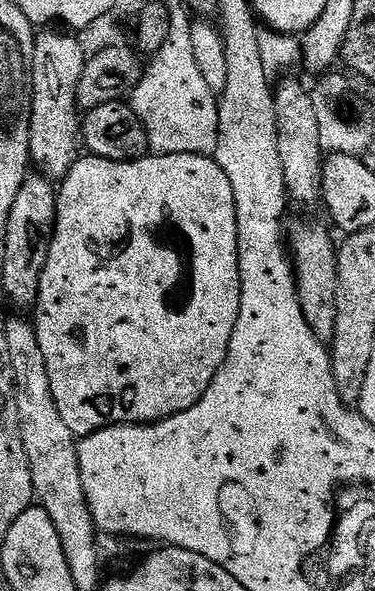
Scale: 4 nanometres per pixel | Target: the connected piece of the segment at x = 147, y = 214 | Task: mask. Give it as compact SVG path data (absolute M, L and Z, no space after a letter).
M164 153L141 157L137 161L110 161L104 157L83 155L76 160L57 189L55 229L45 271L41 275L39 304L33 310L37 343L41 343L41 355L45 355L45 367L49 371L49 383L57 411L61 411L65 427L69 427L76 438L88 437L109 425L154 425L156 421L164 421L166 417L189 411L189 407L193 407L193 403L205 395L209 383L213 383L213 375L217 375L229 351L229 339L233 339L233 327L237 327L240 307L237 207L233 199L233 186L229 184L225 171L221 171L214 156Z

